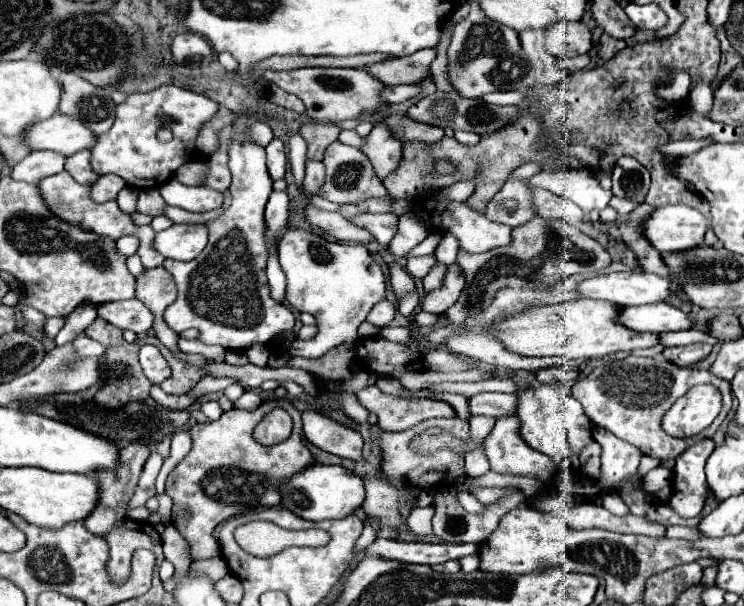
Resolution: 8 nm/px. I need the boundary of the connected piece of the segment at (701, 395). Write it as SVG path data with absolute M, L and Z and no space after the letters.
M697 385L671 405L661 427L671 437L693 437L713 423L721 407L721 393L715 385Z

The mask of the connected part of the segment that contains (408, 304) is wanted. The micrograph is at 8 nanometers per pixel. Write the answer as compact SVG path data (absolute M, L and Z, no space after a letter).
M416 289L400 301L397 308L398 311L405 317L410 316L419 304L419 295Z

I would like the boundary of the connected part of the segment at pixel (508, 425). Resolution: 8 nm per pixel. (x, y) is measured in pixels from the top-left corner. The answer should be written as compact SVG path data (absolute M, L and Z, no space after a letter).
M513 415L513 417L507 417L507 419L497 419L493 431L485 437L483 451L487 455L491 471L509 473L509 475L525 475L525 477L533 477L537 481L547 483L557 469L555 461L551 457L527 447L527 443L519 437L517 431L519 431L519 419L517 419L517 415Z

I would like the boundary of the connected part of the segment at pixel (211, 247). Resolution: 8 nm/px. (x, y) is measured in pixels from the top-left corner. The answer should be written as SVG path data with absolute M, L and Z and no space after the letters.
M233 143L229 169L233 173L229 187L231 205L217 219L205 223L205 227L209 227L209 243L203 253L189 263L173 259L165 259L163 263L177 285L177 299L165 309L163 319L177 333L195 327L201 331L199 341L243 351L255 343L271 345L277 335L294 328L295 317L287 307L277 305L269 297L265 277L267 249L263 209L273 191L273 181L265 167L265 149L259 145Z

